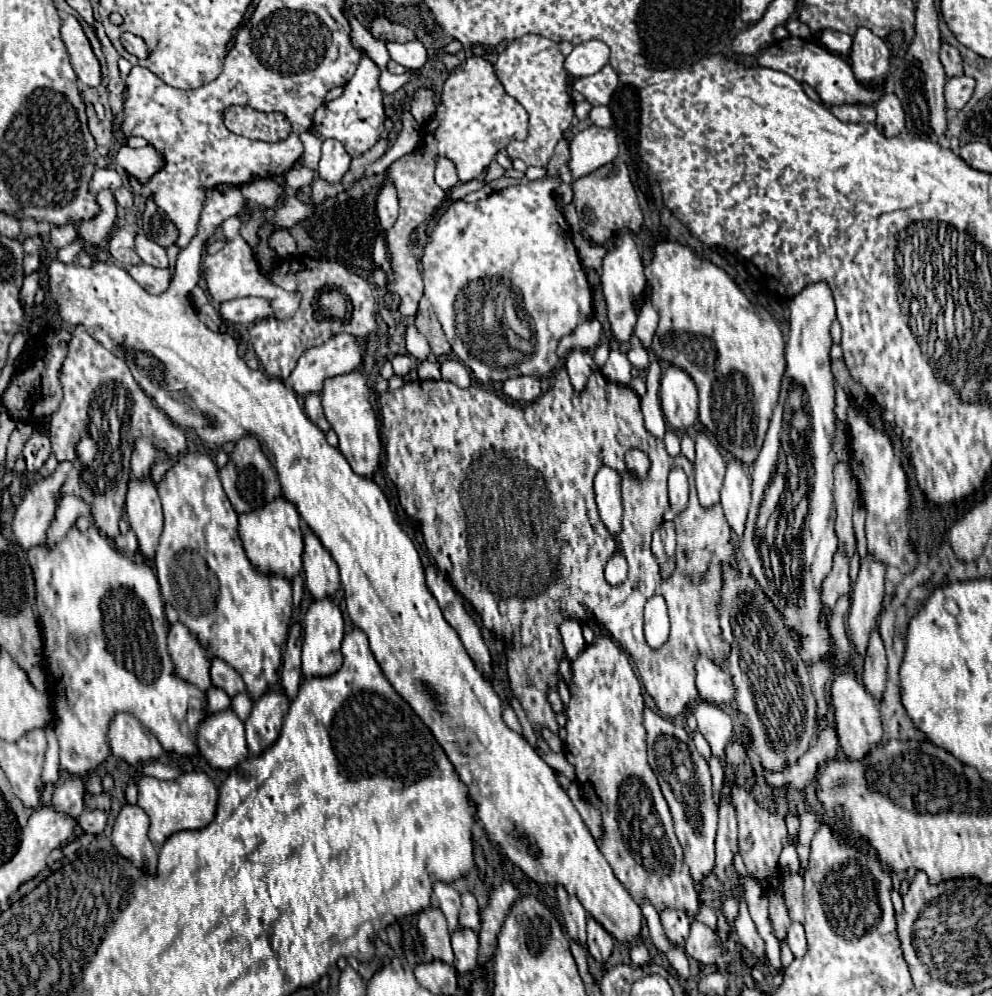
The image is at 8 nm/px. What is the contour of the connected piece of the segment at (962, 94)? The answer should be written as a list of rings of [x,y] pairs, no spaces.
[[[959,75],[959,77],[951,77],[947,81],[945,87],[945,99],[947,99],[947,107],[955,107],[961,109],[973,95],[975,89],[975,79],[967,77],[967,75]]]

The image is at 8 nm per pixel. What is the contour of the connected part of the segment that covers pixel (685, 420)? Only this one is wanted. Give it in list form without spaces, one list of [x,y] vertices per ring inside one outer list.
[[[675,365],[661,377],[661,407],[673,429],[687,429],[697,421],[697,387],[691,375]]]

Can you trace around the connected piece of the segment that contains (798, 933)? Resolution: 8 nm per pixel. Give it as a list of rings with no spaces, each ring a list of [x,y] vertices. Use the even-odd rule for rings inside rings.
[[[791,923],[787,931],[787,939],[795,957],[803,957],[807,953],[807,939],[805,939],[805,931],[801,923]]]

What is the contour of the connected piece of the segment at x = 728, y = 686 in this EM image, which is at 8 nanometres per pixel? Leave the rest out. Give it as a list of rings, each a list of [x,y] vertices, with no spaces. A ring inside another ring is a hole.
[[[699,657],[695,671],[697,671],[699,697],[703,701],[727,705],[735,697],[735,685],[733,685],[731,675],[725,669],[721,669],[719,665],[715,665],[711,659]]]

